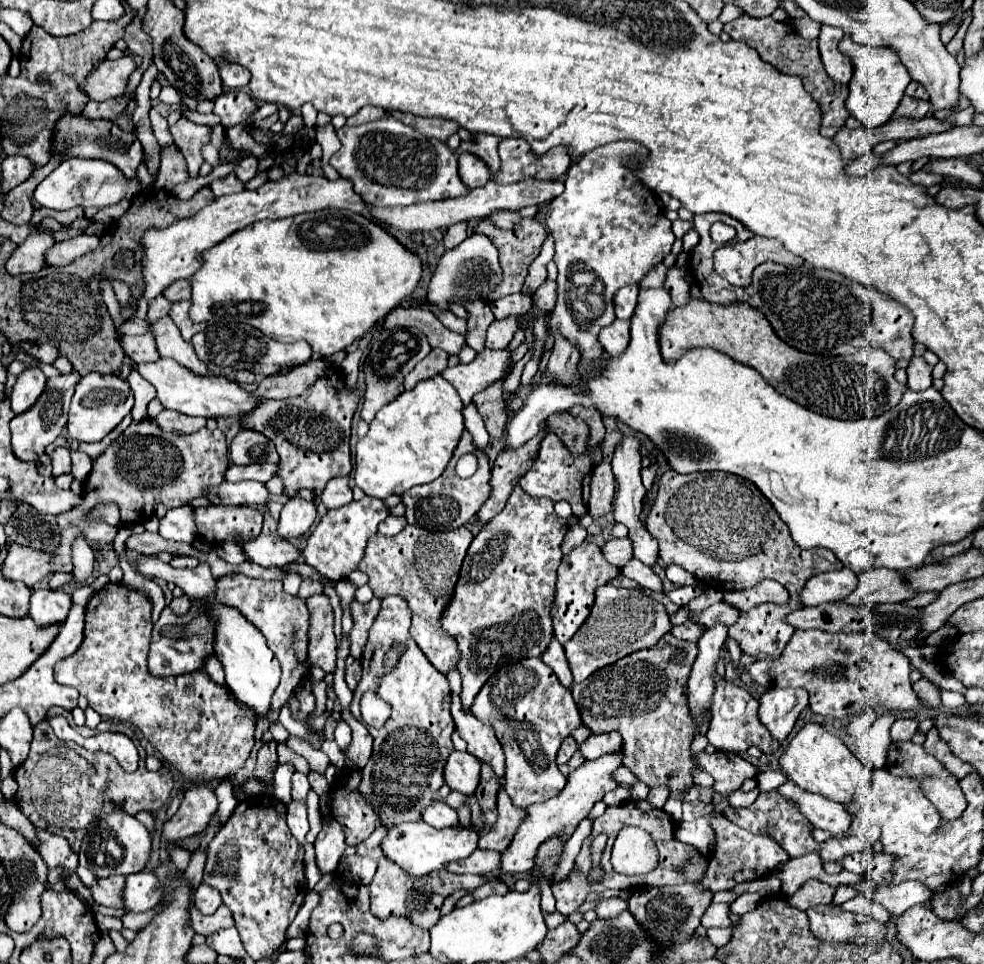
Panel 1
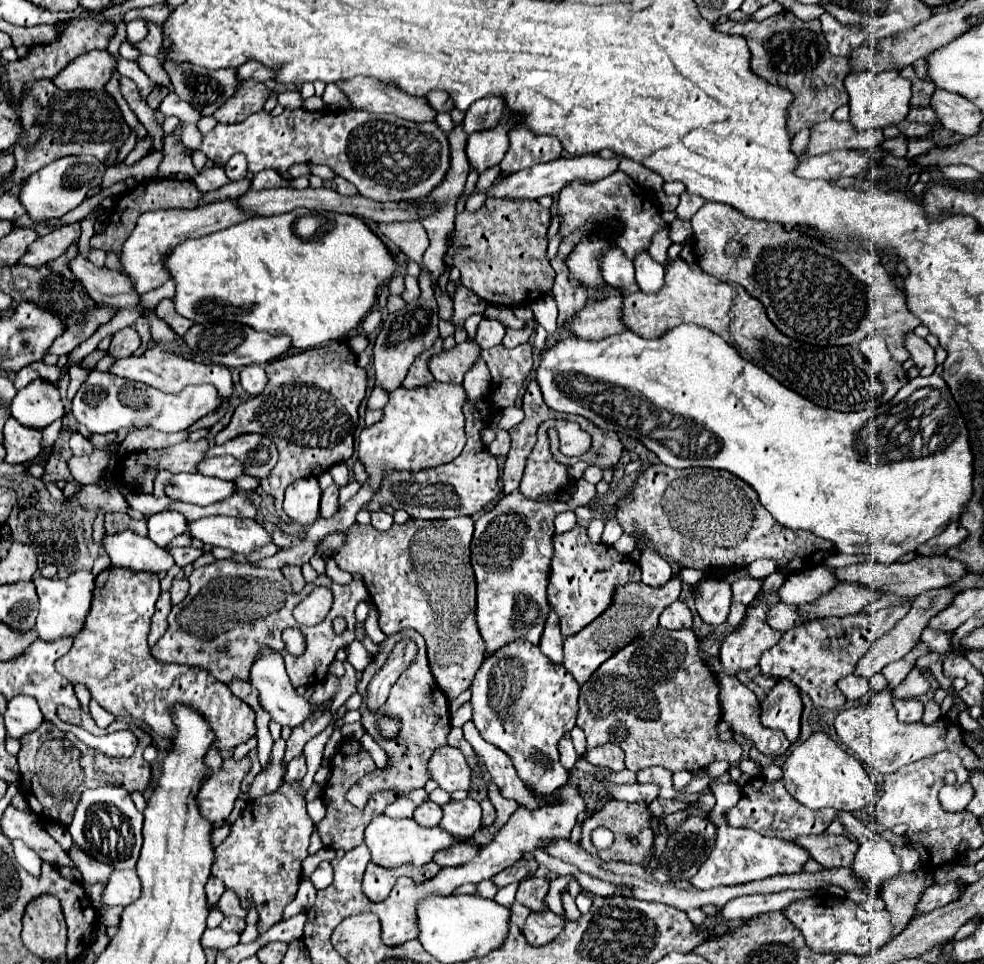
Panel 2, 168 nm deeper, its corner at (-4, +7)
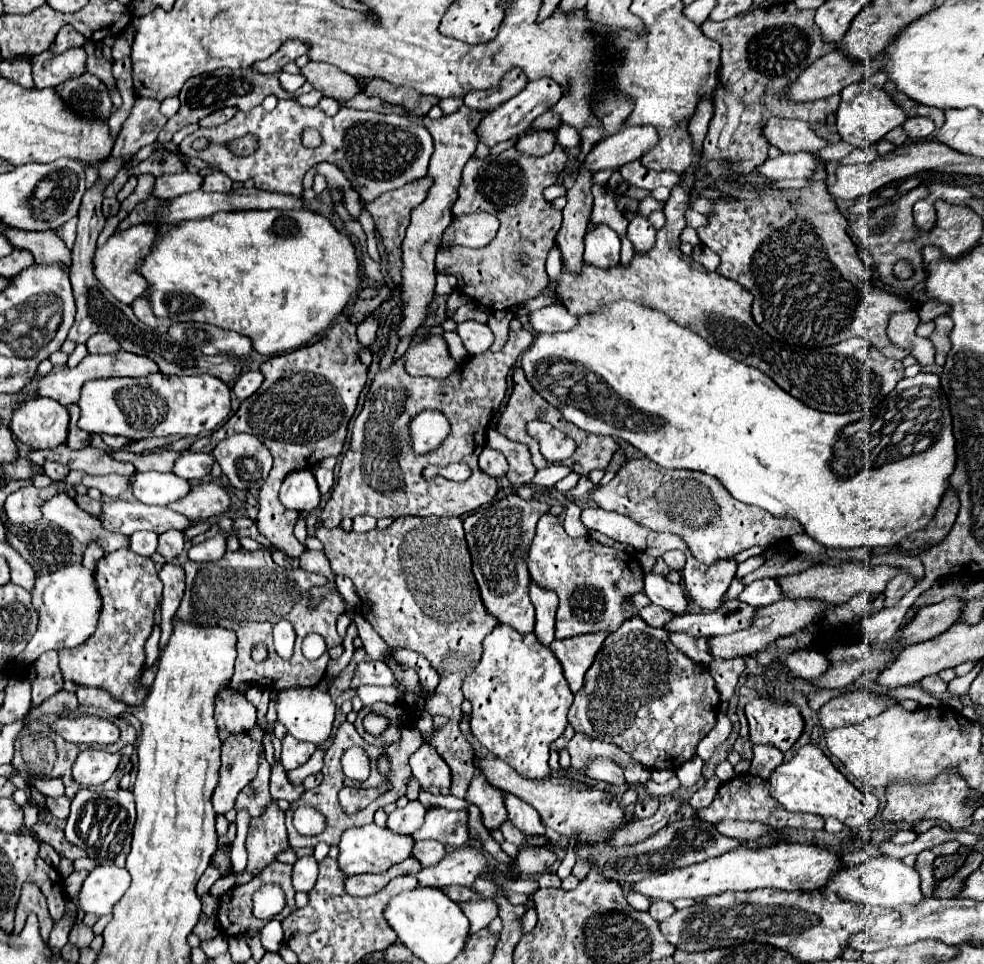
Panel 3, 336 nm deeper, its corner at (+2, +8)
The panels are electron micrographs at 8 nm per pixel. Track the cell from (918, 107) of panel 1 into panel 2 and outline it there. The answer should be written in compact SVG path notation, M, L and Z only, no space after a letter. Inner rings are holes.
M912 106L908 116L906 116L910 122L936 122L936 114L930 106L926 108L918 108L918 106Z

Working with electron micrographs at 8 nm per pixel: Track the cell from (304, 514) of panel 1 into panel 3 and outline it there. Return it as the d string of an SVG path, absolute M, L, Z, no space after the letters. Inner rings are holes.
M302 469L288 475L280 489L280 501L284 507L300 513L314 511L320 505L320 491L314 473L310 469Z

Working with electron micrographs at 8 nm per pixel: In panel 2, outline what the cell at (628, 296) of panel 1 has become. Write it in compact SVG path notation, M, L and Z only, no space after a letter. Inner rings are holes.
M610 250L602 258L602 276L612 288L620 290L622 296L628 296L640 290L634 278L634 264L626 260L618 250Z

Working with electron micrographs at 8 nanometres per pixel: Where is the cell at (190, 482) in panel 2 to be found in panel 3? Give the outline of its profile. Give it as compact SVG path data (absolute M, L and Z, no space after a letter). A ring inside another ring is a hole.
M158 471L136 473L130 487L132 495L146 505L168 505L176 499L182 499L192 489L186 479Z

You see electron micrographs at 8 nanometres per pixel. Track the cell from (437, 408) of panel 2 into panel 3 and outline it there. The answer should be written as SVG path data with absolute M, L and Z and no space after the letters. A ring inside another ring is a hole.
M422 411L410 421L410 435L412 435L412 447L416 453L424 455L432 449L436 449L448 435L450 425L440 411Z

